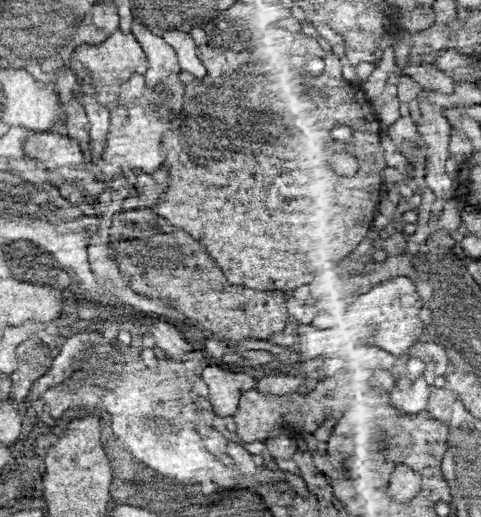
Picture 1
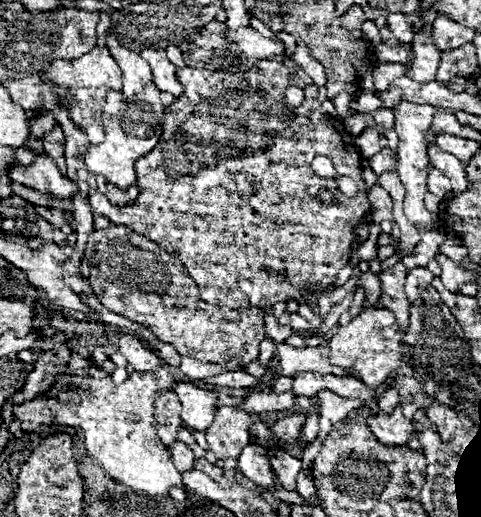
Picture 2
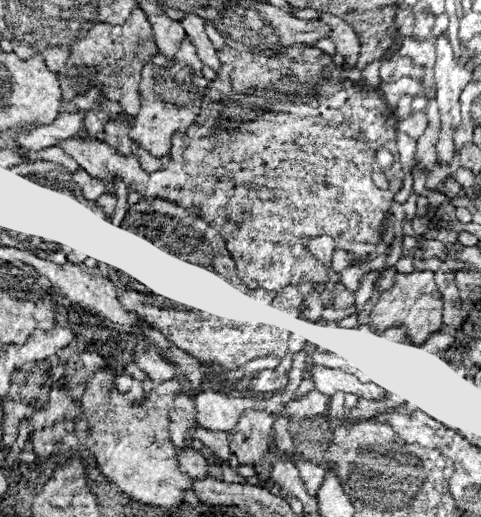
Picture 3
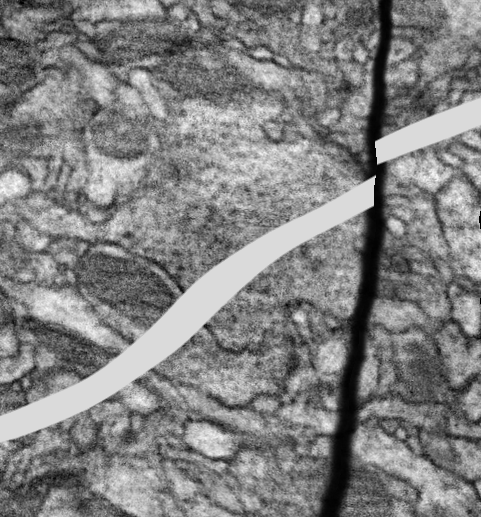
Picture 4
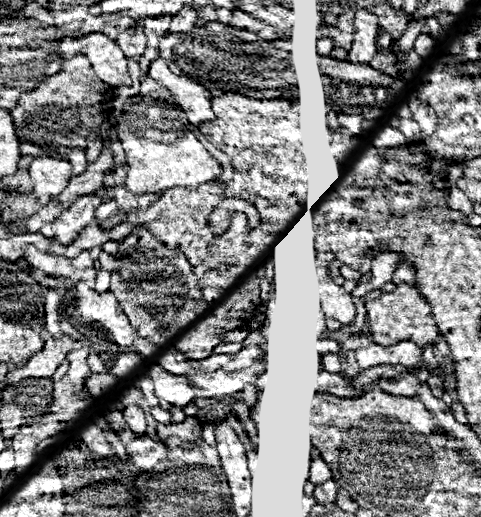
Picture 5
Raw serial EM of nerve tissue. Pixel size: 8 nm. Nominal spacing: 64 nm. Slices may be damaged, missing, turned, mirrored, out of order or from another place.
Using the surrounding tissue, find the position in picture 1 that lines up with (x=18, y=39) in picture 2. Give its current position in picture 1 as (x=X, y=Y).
(x=41, y=24)

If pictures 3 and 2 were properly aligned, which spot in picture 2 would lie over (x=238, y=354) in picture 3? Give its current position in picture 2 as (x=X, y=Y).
(x=214, y=352)

